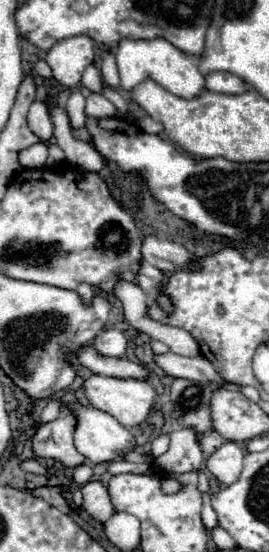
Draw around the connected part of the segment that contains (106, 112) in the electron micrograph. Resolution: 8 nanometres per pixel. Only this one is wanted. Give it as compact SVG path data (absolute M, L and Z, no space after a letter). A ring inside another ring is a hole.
M89 94L85 112L89 118L113 118L115 106L103 94Z

